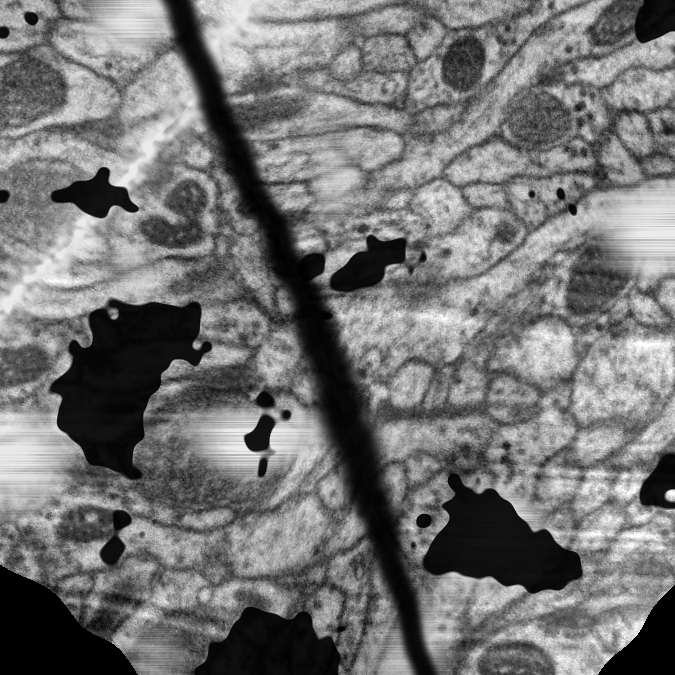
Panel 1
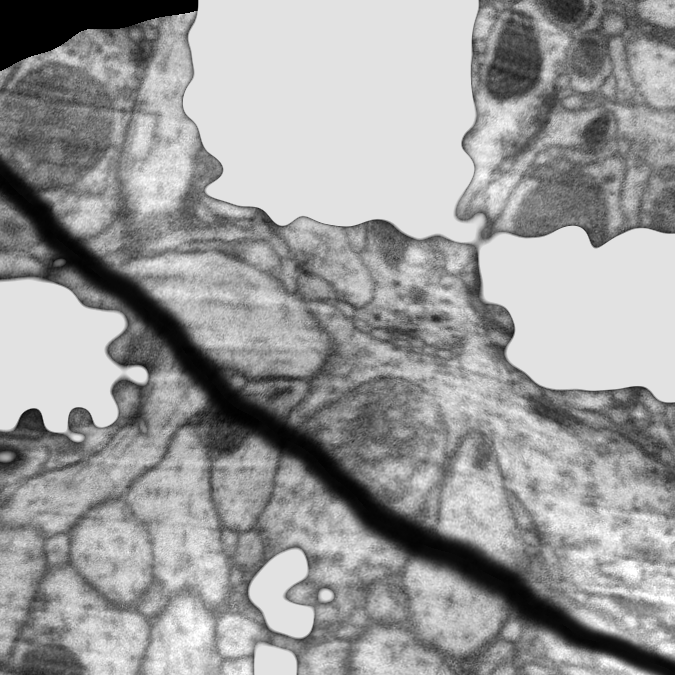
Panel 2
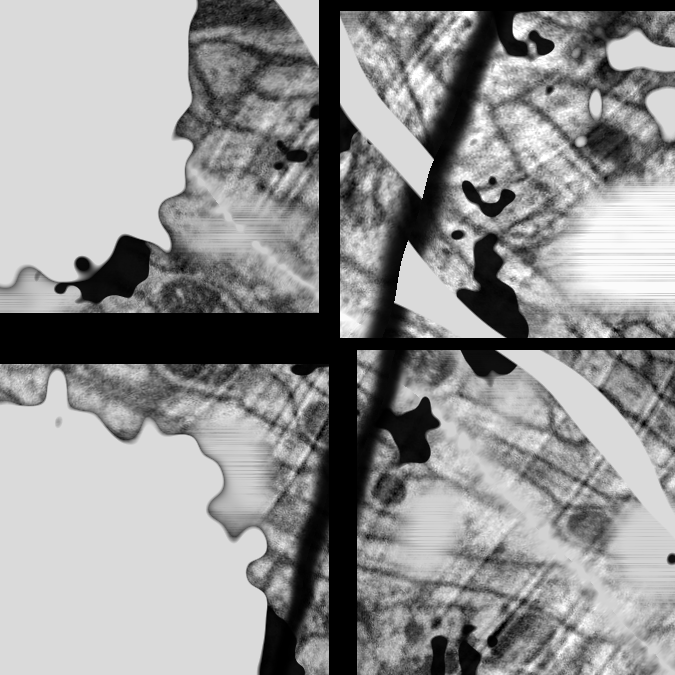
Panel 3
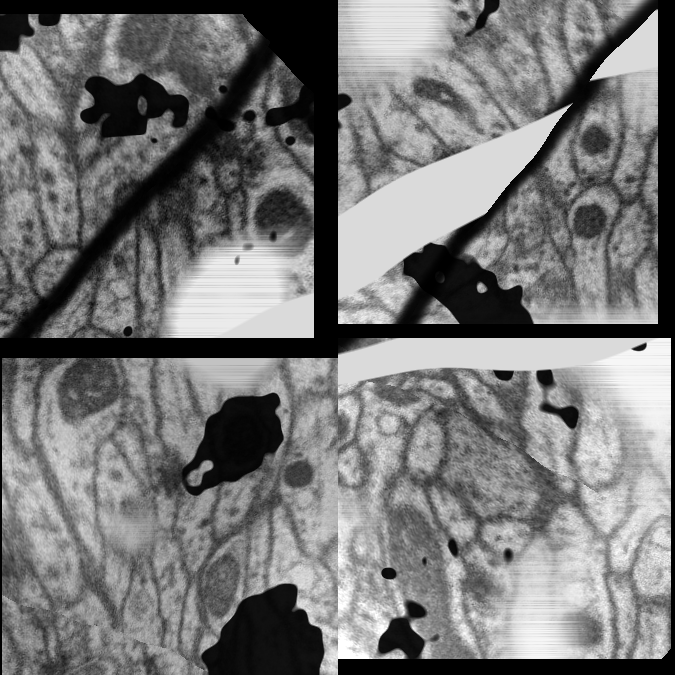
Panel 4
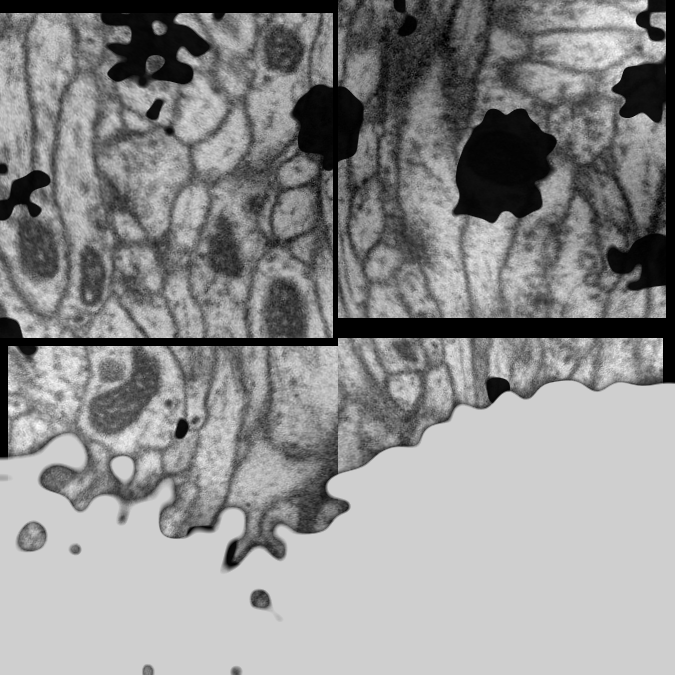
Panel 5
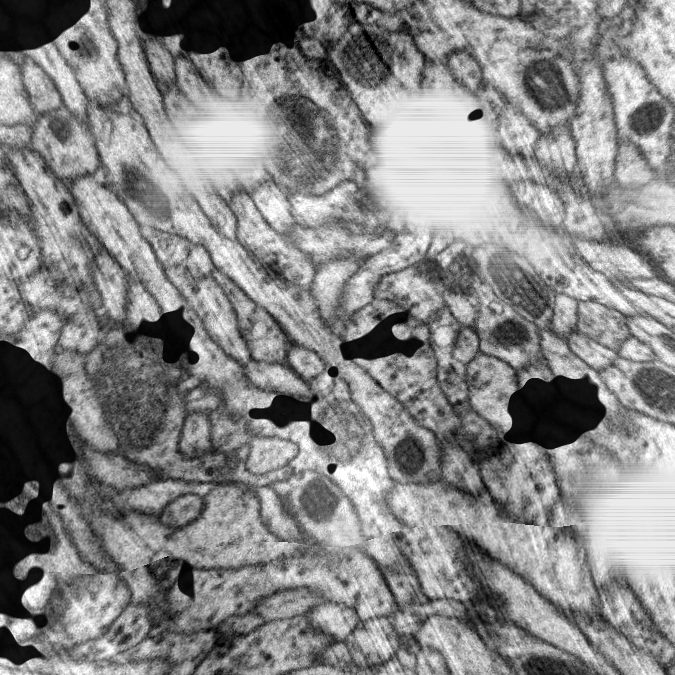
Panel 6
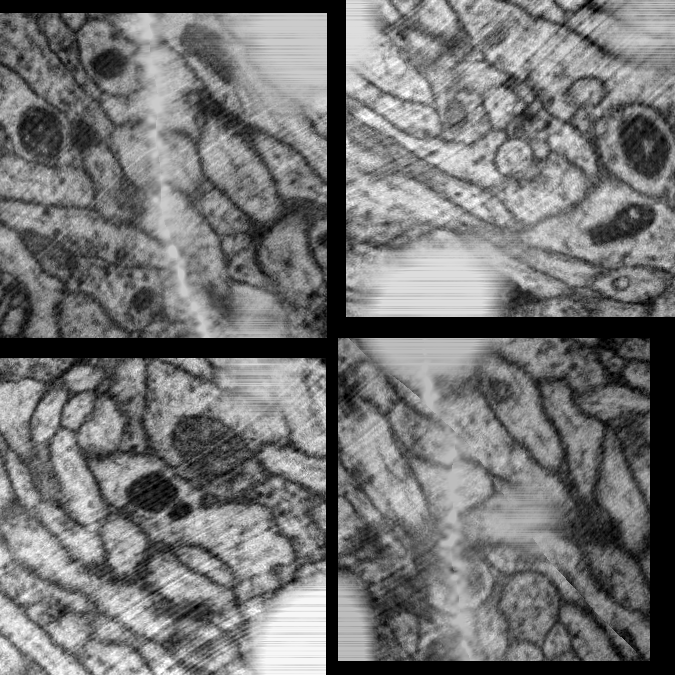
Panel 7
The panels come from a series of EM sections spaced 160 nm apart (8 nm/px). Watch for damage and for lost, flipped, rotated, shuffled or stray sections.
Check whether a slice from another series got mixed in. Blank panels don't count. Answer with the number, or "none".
2

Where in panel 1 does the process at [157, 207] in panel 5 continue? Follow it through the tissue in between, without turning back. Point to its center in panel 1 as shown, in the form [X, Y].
[383, 51]

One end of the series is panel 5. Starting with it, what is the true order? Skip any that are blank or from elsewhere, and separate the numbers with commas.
5, 3, 4, 7, 6, 1

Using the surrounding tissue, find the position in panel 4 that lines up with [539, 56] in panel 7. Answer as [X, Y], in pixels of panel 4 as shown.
[176, 664]

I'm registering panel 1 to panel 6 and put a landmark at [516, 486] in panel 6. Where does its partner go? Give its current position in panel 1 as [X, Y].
[458, 218]

